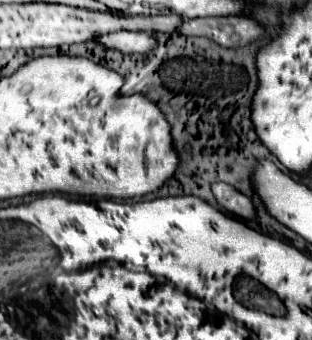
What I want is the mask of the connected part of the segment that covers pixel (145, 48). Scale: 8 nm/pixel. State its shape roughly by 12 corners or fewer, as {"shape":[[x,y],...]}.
{"shape":[[118,30],[94,38],[122,54],[148,54],[156,38],[142,30]]}

